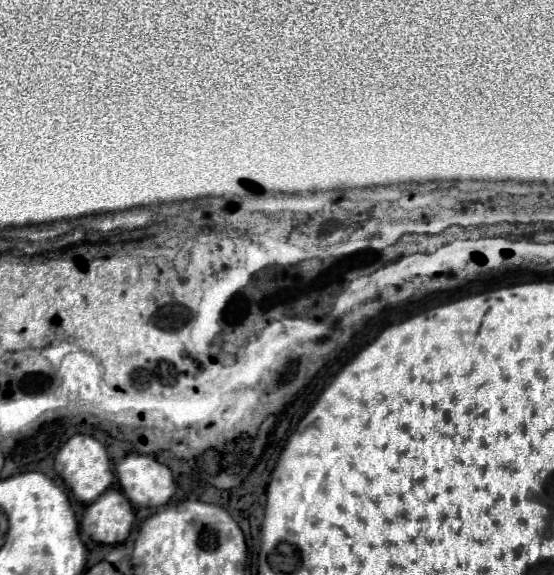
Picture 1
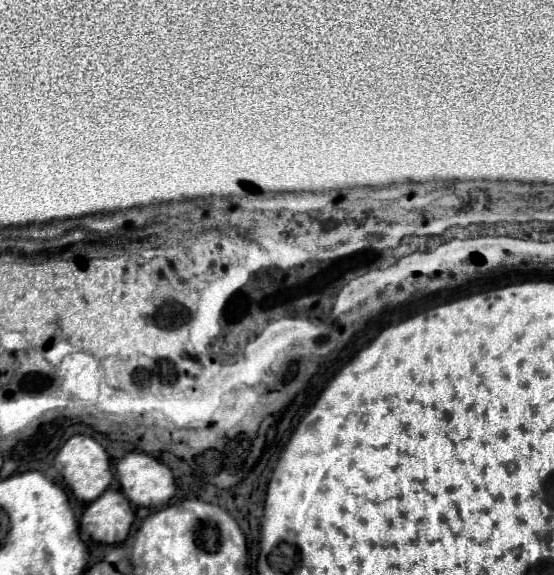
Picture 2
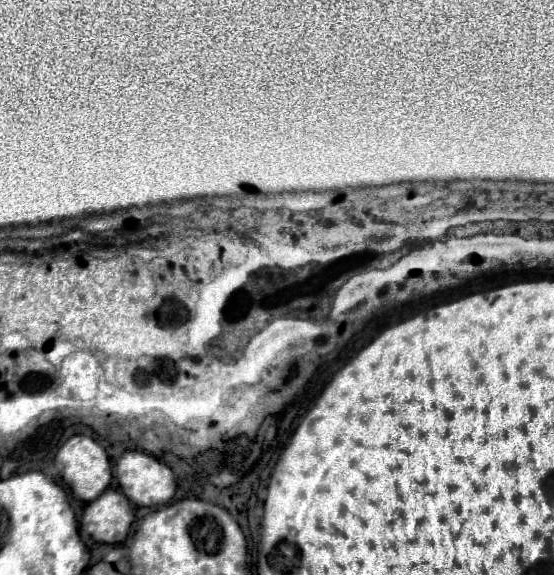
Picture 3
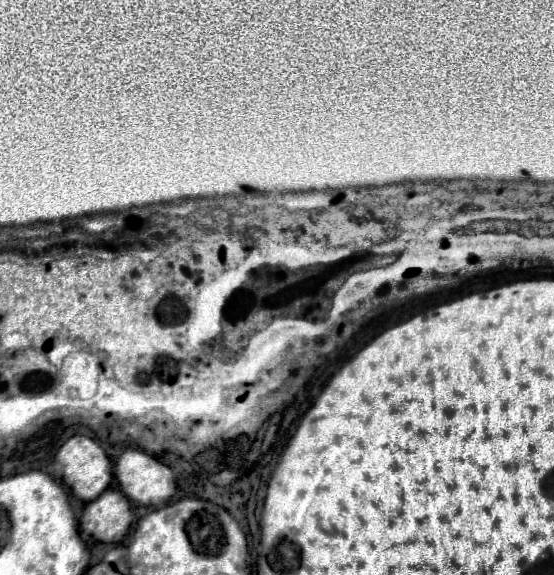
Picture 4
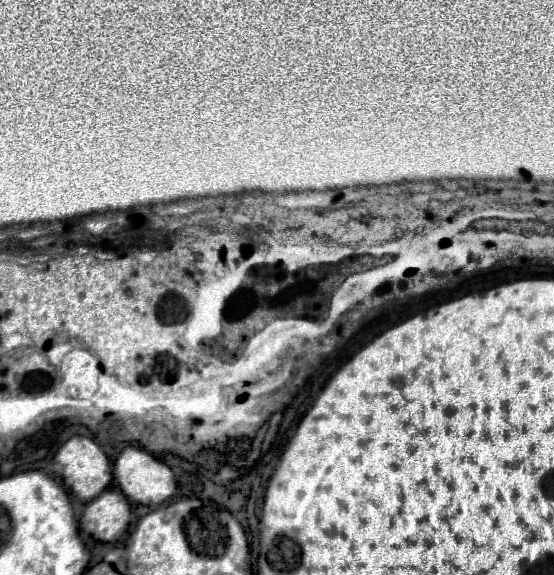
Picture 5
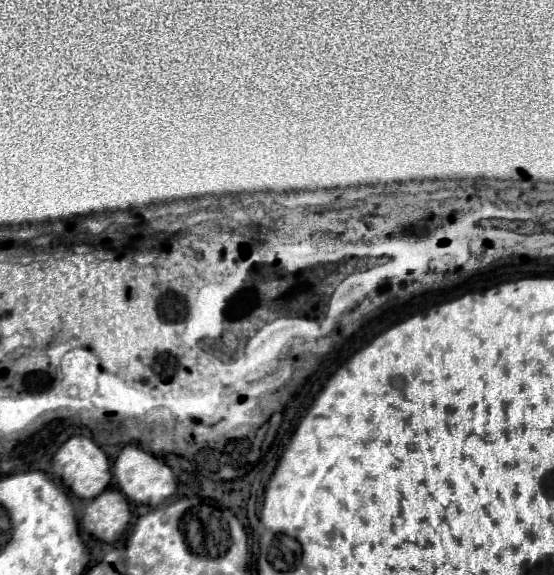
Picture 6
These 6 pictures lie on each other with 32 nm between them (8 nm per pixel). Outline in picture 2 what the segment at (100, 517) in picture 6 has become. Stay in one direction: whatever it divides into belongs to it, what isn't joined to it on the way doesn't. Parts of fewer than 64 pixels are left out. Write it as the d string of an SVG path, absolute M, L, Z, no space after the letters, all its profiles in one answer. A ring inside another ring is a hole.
M106 490L94 500L80 522L80 530L88 532L94 542L120 544L126 540L134 522L134 510L120 490Z

